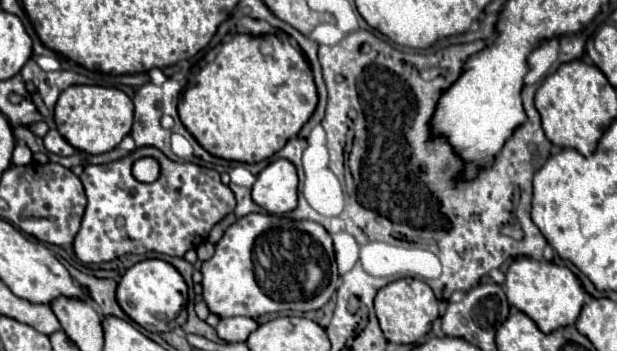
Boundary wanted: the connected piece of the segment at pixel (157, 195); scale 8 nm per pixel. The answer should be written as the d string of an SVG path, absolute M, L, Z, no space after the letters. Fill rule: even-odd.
M145 146L137 148L135 152L131 152L129 156L117 160L117 162L109 162L109 164L101 164L101 166L87 166L81 174L81 182L85 186L85 194L87 194L87 210L81 222L81 230L75 236L75 256L85 262L85 264L99 264L99 262L109 262L115 260L119 256L125 254L147 254L147 252L157 252L157 254L167 254L167 256L183 256L187 250L197 248L199 244L203 244L211 232L211 228L223 220L227 214L231 214L235 210L235 194L231 192L229 186L225 186L221 182L219 172L197 166L197 164L189 164L189 162L173 162L169 160L161 150L155 150L153 146ZM139 158L155 158L161 166L161 174L155 182L145 184L139 182L133 172L131 166L135 160Z

